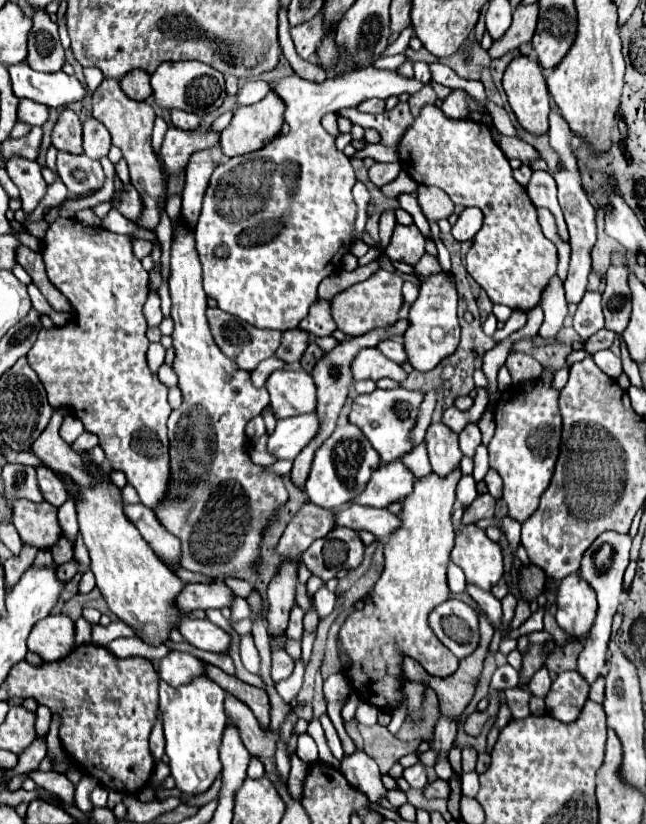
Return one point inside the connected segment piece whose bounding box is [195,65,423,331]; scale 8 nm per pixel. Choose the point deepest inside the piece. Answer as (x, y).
(274, 223)

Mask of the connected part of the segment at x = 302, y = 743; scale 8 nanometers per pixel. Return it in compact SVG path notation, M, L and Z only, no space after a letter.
M307 733L299 735L299 741L297 741L297 757L301 761L305 761L307 765L311 765L311 763L317 761L317 745L315 745L315 741Z

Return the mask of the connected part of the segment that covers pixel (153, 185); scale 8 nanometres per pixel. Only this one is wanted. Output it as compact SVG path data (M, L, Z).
M103 79L99 89L93 93L91 115L95 119L99 119L109 129L113 145L117 145L123 151L123 157L125 157L127 167L129 167L131 183L141 193L143 210L139 221L136 223L137 226L154 231L160 221L160 211L165 206L164 195L167 191L167 181L161 173L159 161L157 161L153 147L151 147L151 129L153 129L153 121L155 121L155 113L153 113L151 105L147 105L145 101L129 99L121 91L119 79Z

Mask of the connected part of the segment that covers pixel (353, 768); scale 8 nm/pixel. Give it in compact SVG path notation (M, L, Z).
M355 751L353 755L345 757L341 763L341 773L349 781L349 785L367 795L371 803L379 803L381 799L387 797L387 789L381 783L377 763L363 751Z

